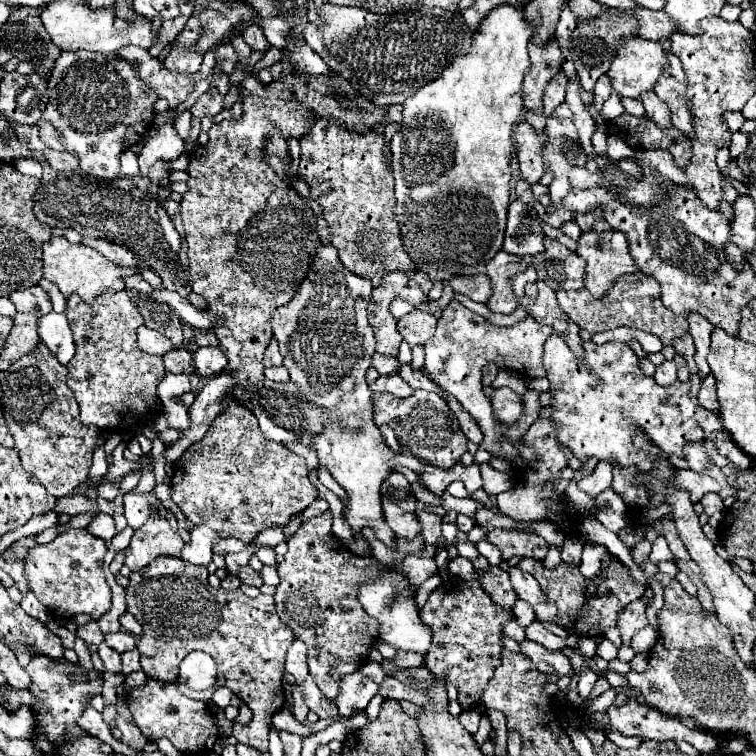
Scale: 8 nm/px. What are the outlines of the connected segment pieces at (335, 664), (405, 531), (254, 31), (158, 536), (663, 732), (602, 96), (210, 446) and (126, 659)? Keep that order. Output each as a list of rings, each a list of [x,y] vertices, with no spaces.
[[[324,512],[322,516],[316,516],[304,524],[288,538],[288,552],[284,556],[284,562],[278,564],[278,576],[280,584],[276,588],[274,600],[280,620],[292,628],[294,636],[300,638],[308,646],[308,670],[310,676],[316,680],[318,688],[328,700],[336,700],[340,692],[342,676],[348,672],[360,670],[360,666],[368,660],[368,652],[376,644],[378,638],[378,624],[368,616],[358,602],[358,586],[364,584],[364,580],[378,580],[386,572],[392,572],[388,566],[376,564],[372,558],[356,558],[350,548],[332,534],[332,512]]]
[[[382,498],[382,508],[384,508],[384,518],[396,536],[414,538],[420,532],[420,524],[418,524],[418,518],[414,514],[402,512],[396,504],[392,504],[384,498]]]
[[[248,26],[244,32],[242,32],[242,36],[244,36],[244,40],[252,46],[252,48],[258,48],[258,50],[268,50],[270,48],[270,44],[268,44],[268,40],[264,38],[264,34],[262,34],[262,30],[258,28],[258,26]]]
[[[150,516],[144,526],[134,530],[124,564],[130,570],[140,570],[160,554],[180,558],[182,546],[184,546],[184,540],[180,538],[178,532],[172,530],[168,520]]]
[[[626,690],[618,692],[614,704],[610,706],[610,724],[612,724],[612,728],[616,728],[618,732],[622,732],[624,736],[656,736],[658,742],[664,742],[664,740],[682,742],[684,740],[684,742],[692,744],[702,754],[710,754],[710,752],[714,752],[718,748],[718,740],[712,734],[686,728],[678,718],[664,716],[660,710],[656,710],[656,708],[652,708],[648,704],[636,702],[636,698],[630,692],[626,692]]]
[[[604,74],[596,82],[594,87],[594,106],[598,111],[601,110],[605,100],[612,94],[613,88],[609,77]]]
[[[234,400],[212,420],[204,438],[172,464],[170,486],[172,500],[192,524],[206,524],[246,544],[274,524],[288,524],[292,514],[318,498],[318,488],[308,480],[306,460],[264,438],[256,416]]]
[[[128,650],[128,652],[122,652],[122,672],[124,674],[130,674],[130,672],[136,672],[140,670],[140,656],[138,656],[138,650]]]

